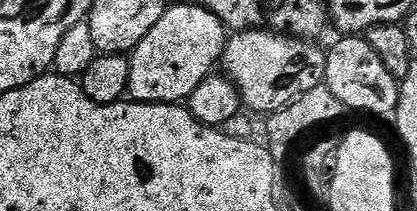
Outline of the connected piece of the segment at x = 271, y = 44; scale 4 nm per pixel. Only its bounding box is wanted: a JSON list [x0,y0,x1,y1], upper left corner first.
[222,29,328,116]

